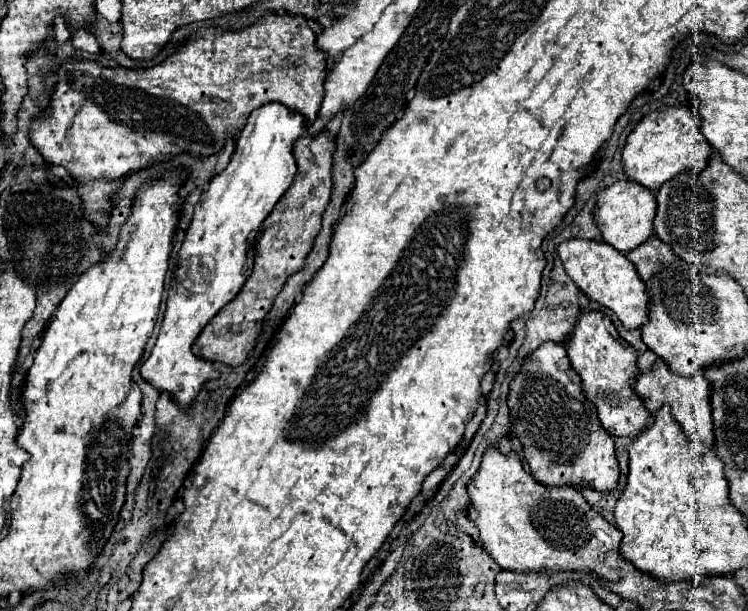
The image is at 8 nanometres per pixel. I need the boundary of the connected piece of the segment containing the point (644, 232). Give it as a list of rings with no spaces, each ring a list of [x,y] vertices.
[[[618,180],[598,194],[594,224],[598,226],[606,244],[614,246],[620,252],[628,252],[652,236],[654,214],[656,214],[656,194],[650,188],[642,188],[642,184],[634,180]]]

